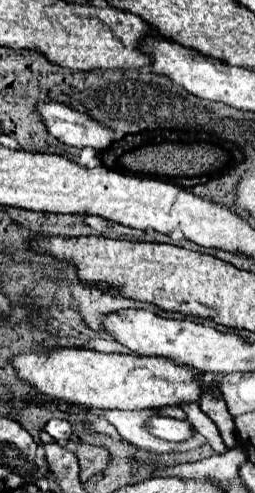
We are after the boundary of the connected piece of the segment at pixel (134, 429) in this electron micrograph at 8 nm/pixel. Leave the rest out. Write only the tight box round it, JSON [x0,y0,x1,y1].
[103,410,206,454]

